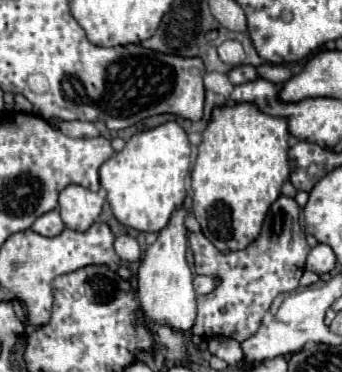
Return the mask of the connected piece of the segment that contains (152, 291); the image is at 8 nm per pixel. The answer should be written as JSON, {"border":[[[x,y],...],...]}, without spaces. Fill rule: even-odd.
{"border":[[[185,209],[173,213],[169,225],[159,233],[159,239],[147,247],[145,257],[137,271],[137,301],[143,315],[151,323],[167,325],[179,333],[191,333],[197,317],[197,301],[193,291],[193,273],[185,261],[187,251],[187,233],[183,227]]]}

